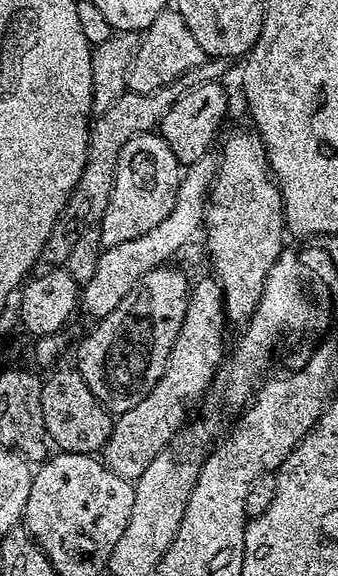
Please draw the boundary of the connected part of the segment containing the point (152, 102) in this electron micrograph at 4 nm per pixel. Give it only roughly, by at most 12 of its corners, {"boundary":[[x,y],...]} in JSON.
{"boundary":[[210,58],[156,92],[127,92],[91,121],[86,159],[44,240],[61,267],[108,208],[120,152],[153,131],[197,82],[221,79]]}

